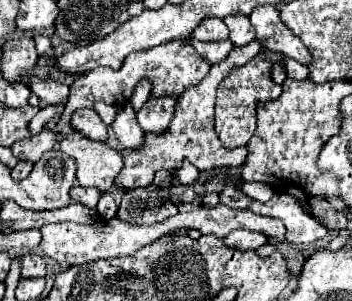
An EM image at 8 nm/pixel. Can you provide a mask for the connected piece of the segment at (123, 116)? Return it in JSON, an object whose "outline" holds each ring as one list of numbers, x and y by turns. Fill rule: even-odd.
{"outline":[[130,103,118,107,118,117,112,123,112,129,124,147,138,147,142,143,144,131,136,121,136,111,132,109]]}

